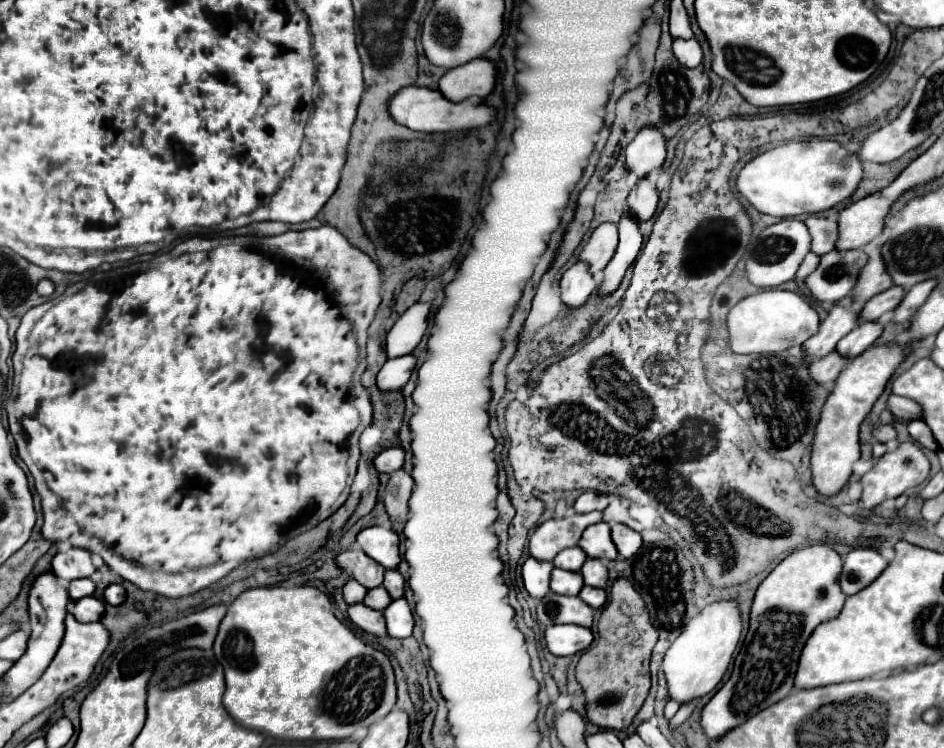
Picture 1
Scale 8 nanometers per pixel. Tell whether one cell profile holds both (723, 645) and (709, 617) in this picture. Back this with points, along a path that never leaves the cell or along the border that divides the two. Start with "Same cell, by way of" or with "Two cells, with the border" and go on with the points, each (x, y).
Same cell, by way of (719, 634)

